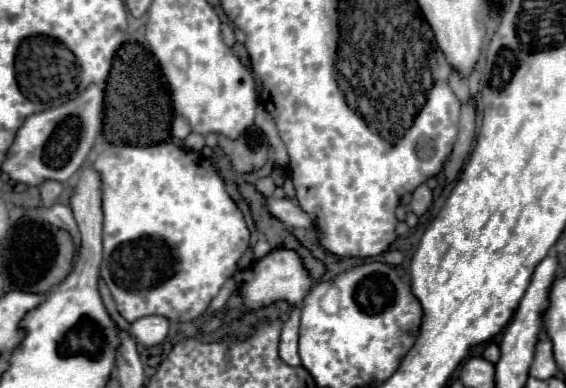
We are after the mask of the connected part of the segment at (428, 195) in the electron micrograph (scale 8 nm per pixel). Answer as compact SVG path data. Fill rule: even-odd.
M422 184L418 186L414 192L412 192L412 200L410 200L410 208L416 216L422 216L432 204L432 190L428 188L428 184Z

